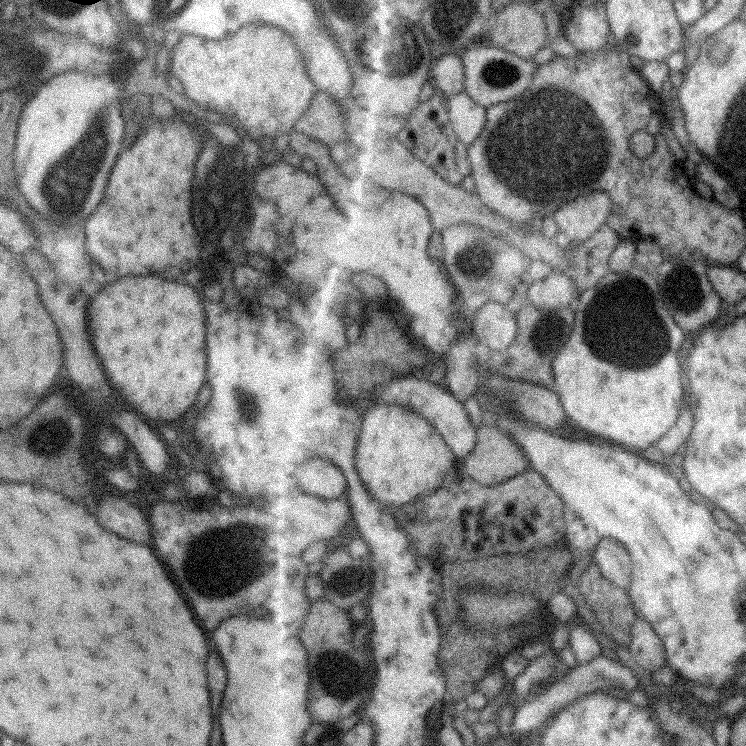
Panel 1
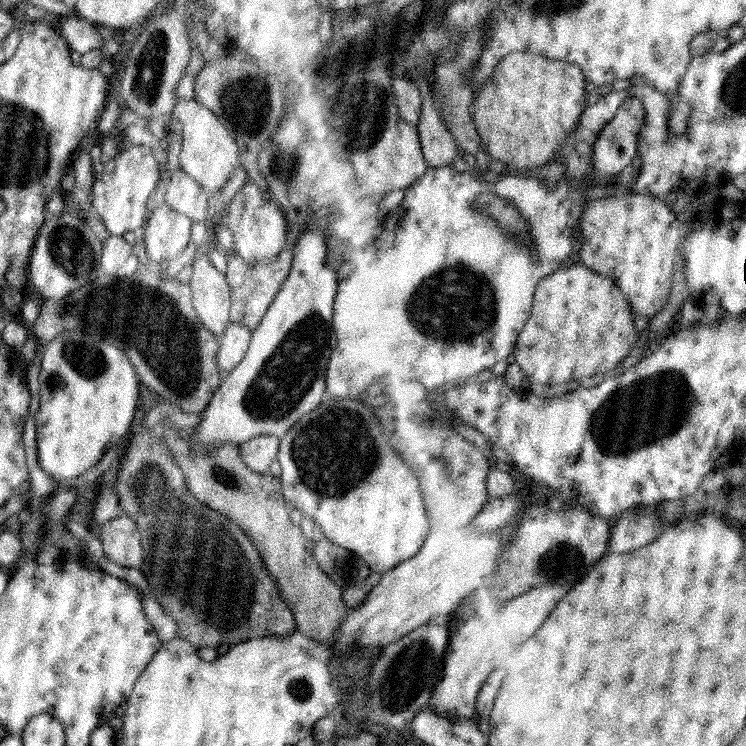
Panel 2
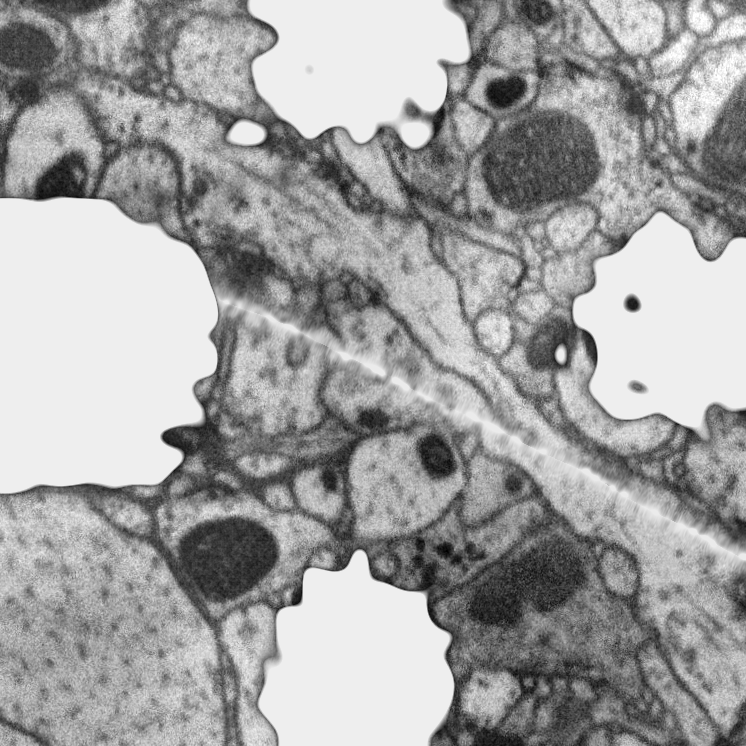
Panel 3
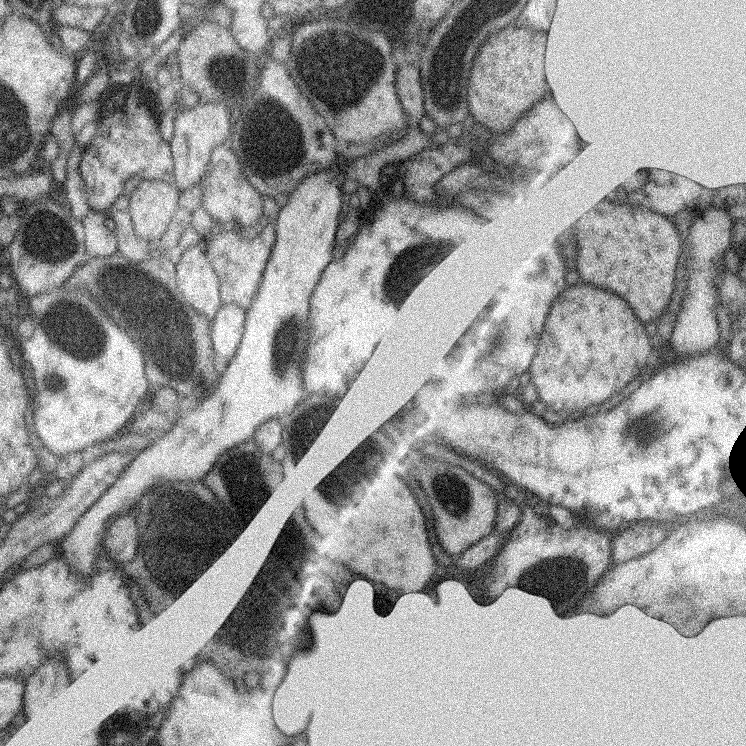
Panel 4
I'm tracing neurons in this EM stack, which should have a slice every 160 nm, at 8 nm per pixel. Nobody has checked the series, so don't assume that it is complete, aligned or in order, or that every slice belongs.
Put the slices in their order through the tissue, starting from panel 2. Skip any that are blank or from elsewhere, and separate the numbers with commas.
2, 4, 3, 1

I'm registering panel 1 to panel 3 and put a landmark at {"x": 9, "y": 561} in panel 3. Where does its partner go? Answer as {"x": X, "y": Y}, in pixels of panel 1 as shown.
{"x": 1, "y": 568}

